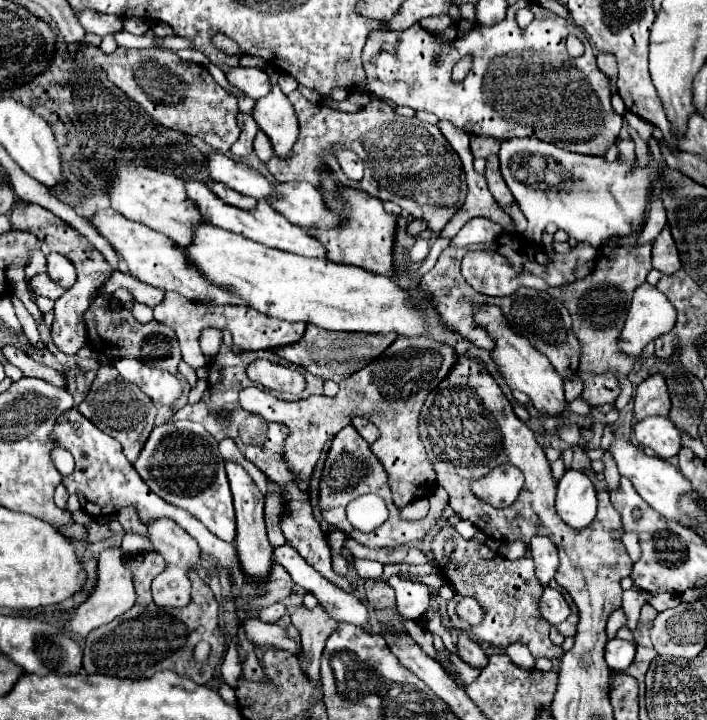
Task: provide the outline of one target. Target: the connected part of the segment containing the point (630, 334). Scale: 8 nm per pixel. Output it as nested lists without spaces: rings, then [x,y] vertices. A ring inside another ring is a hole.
[[[644,283],[634,293],[634,301],[620,337],[620,351],[628,353],[630,357],[638,357],[650,341],[668,333],[674,325],[674,305],[656,287]]]

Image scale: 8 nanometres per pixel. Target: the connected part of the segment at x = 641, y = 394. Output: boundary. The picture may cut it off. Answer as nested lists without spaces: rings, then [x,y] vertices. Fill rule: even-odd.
[[[662,373],[650,375],[638,389],[634,397],[634,413],[636,421],[652,415],[668,415],[670,413],[670,395],[666,387],[666,379]]]

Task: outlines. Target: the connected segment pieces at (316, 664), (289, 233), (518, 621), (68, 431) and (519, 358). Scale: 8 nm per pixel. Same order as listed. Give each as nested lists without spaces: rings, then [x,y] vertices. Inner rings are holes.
[[[318,603],[314,609],[308,609],[306,605],[300,605],[292,613],[292,625],[298,629],[302,639],[304,657],[300,659],[300,665],[304,667],[306,675],[312,679],[316,687],[322,687],[320,683],[320,655],[324,651],[326,639],[332,631],[336,631],[340,621],[330,617],[330,613]]]
[[[186,181],[186,189],[188,189],[188,197],[192,197],[192,201],[200,207],[200,211],[216,225],[222,227],[226,231],[238,233],[242,237],[248,237],[256,243],[262,243],[266,247],[274,247],[274,249],[282,249],[294,255],[302,255],[302,257],[326,257],[326,249],[324,245],[308,235],[302,227],[290,223],[284,215],[280,215],[268,201],[258,201],[256,209],[244,211],[244,209],[232,209],[232,205],[224,205],[224,201],[220,201],[208,187],[196,183],[196,181]]]
[[[444,527],[432,541],[432,553],[436,561],[444,557],[444,543],[448,539],[454,545],[454,553],[452,553],[450,563],[442,569],[442,573],[458,593],[452,601],[448,601],[448,615],[450,615],[452,627],[468,633],[476,641],[486,641],[494,647],[506,649],[512,643],[524,643],[528,645],[534,657],[548,657],[548,659],[560,657],[564,651],[548,639],[550,623],[544,621],[538,613],[538,601],[540,601],[540,593],[544,587],[540,585],[540,581],[536,581],[532,559],[530,557],[522,557],[516,561],[504,559],[502,555],[490,551],[486,545],[464,539],[454,527]],[[466,595],[474,597],[484,609],[484,619],[476,627],[462,621],[456,613],[456,605]]]
[[[70,409],[68,413],[64,413],[58,421],[56,421],[56,429],[52,433],[52,443],[58,447],[66,447],[74,459],[76,459],[76,469],[72,475],[64,477],[64,487],[68,493],[76,493],[82,509],[92,515],[92,517],[106,517],[106,515],[114,515],[118,513],[122,507],[130,507],[134,505],[138,509],[138,515],[142,519],[142,523],[148,523],[156,517],[172,517],[180,527],[184,527],[200,545],[200,549],[208,555],[212,555],[218,565],[228,567],[230,573],[230,581],[240,589],[242,585],[242,573],[238,569],[238,557],[236,551],[232,547],[232,543],[220,541],[216,535],[212,535],[194,515],[190,515],[188,511],[168,505],[164,499],[160,499],[156,493],[152,493],[148,489],[148,485],[142,481],[142,477],[136,473],[136,469],[132,467],[132,463],[124,457],[122,453],[122,445],[102,433],[94,423],[90,423],[80,411]]]
[[[488,309],[488,313],[476,313],[476,317],[480,317],[480,325],[488,325],[488,329],[492,329],[492,337],[496,337],[496,349],[492,351],[492,359],[494,359],[500,375],[506,379],[508,387],[524,391],[532,399],[532,403],[540,411],[540,415],[546,415],[546,417],[562,415],[568,401],[564,397],[564,381],[552,369],[552,363],[540,351],[536,351],[532,347],[532,343],[528,343],[524,337],[520,337],[512,329],[508,329],[508,325],[504,325],[504,321],[500,321],[498,309]]]

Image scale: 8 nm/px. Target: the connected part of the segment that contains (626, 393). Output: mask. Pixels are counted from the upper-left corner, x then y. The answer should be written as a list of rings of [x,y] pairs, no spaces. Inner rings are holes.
[[[618,375],[618,379],[622,381],[622,395],[618,397],[616,407],[626,407],[626,405],[632,401],[632,397],[634,397],[634,387],[630,385],[628,377],[620,377],[620,375]]]

